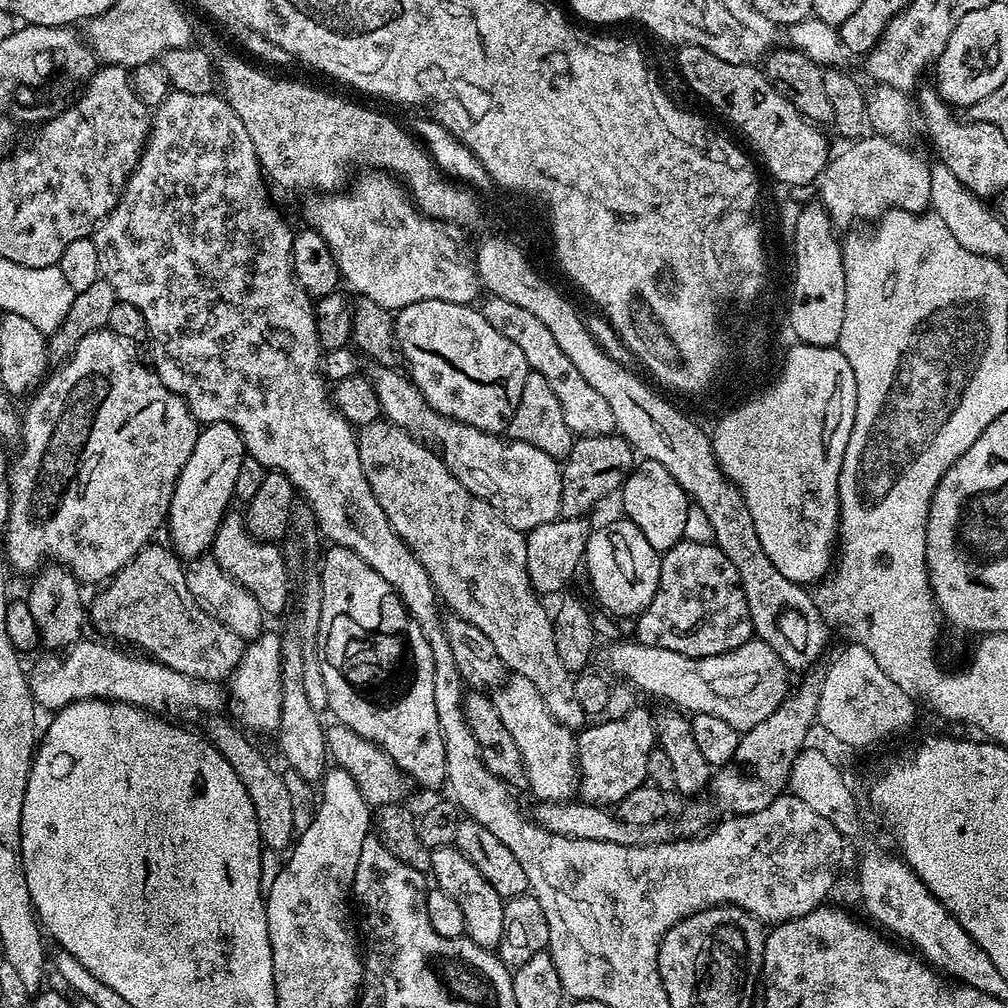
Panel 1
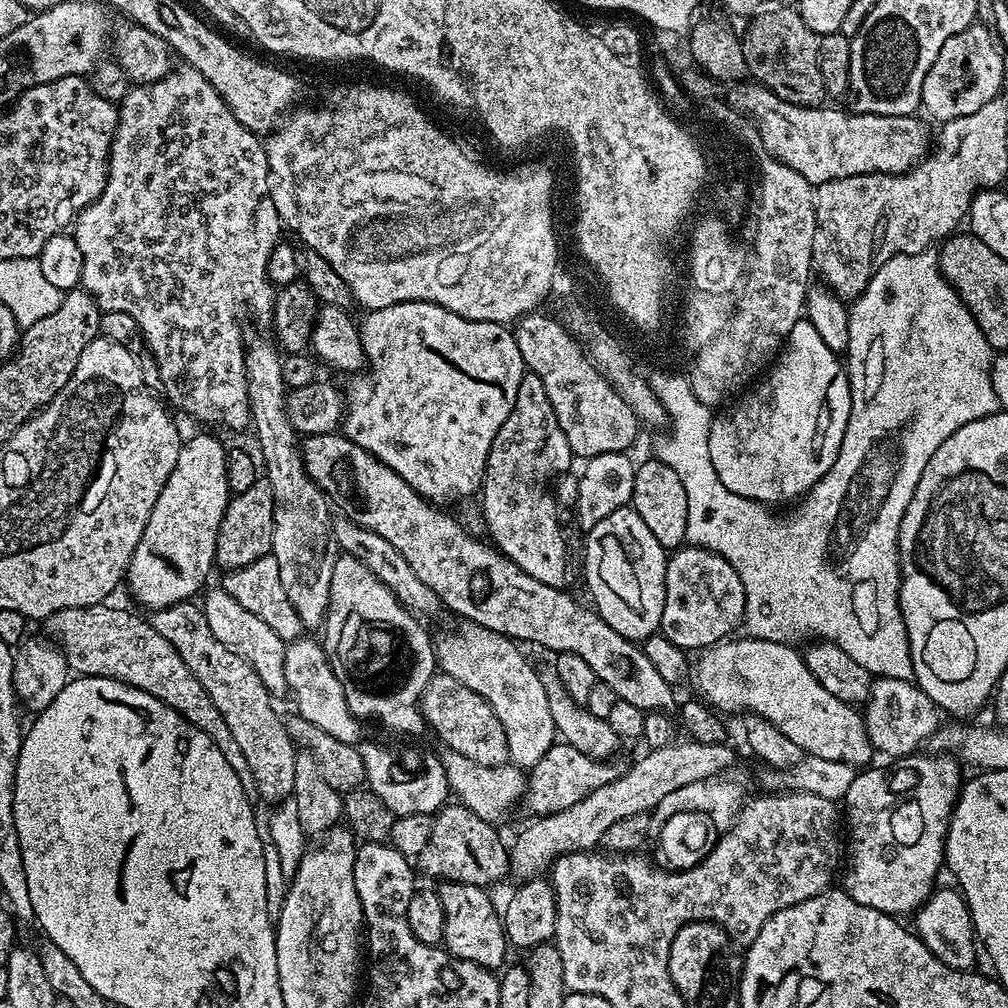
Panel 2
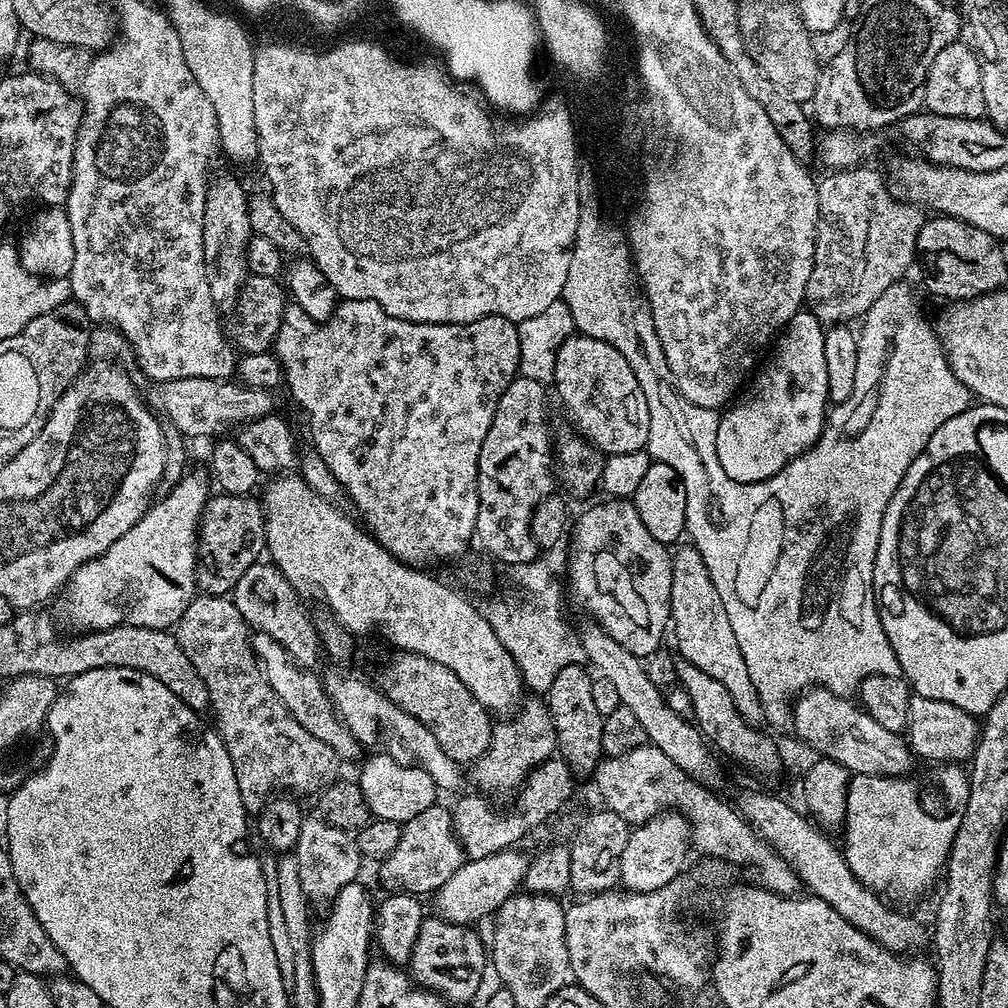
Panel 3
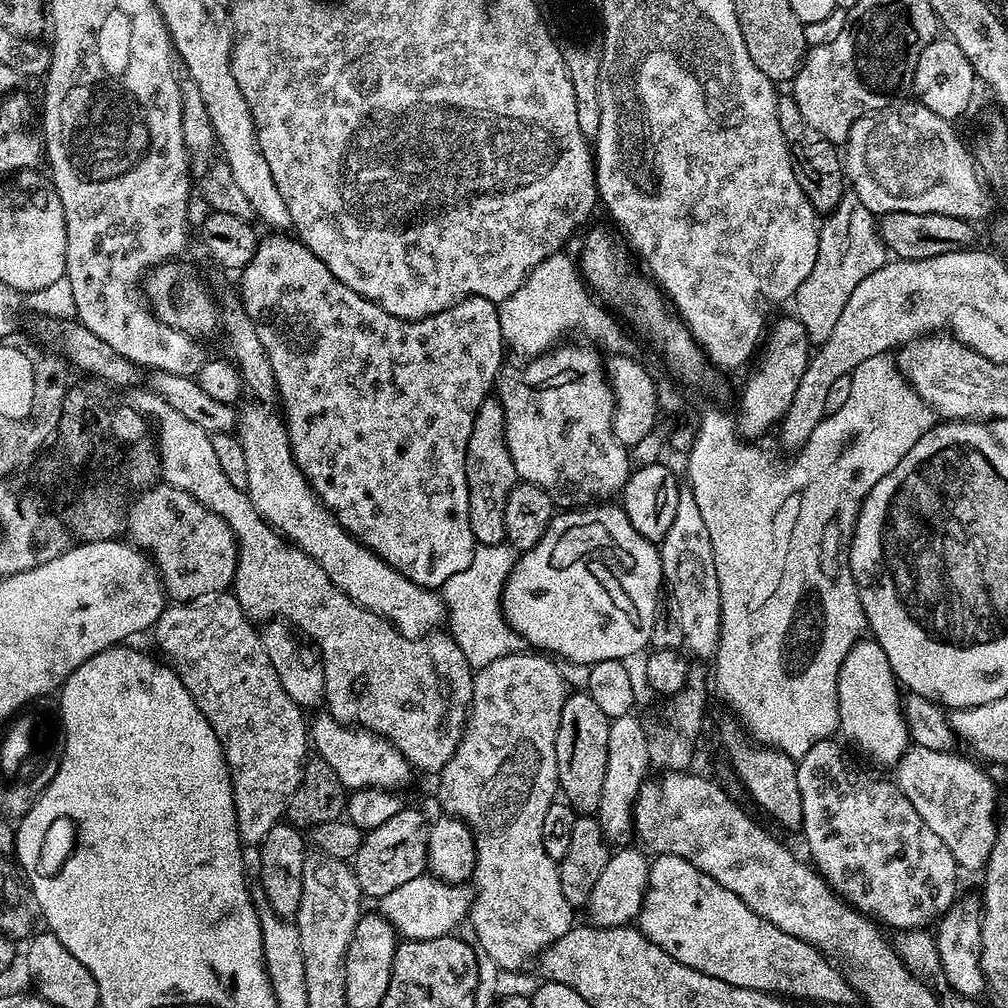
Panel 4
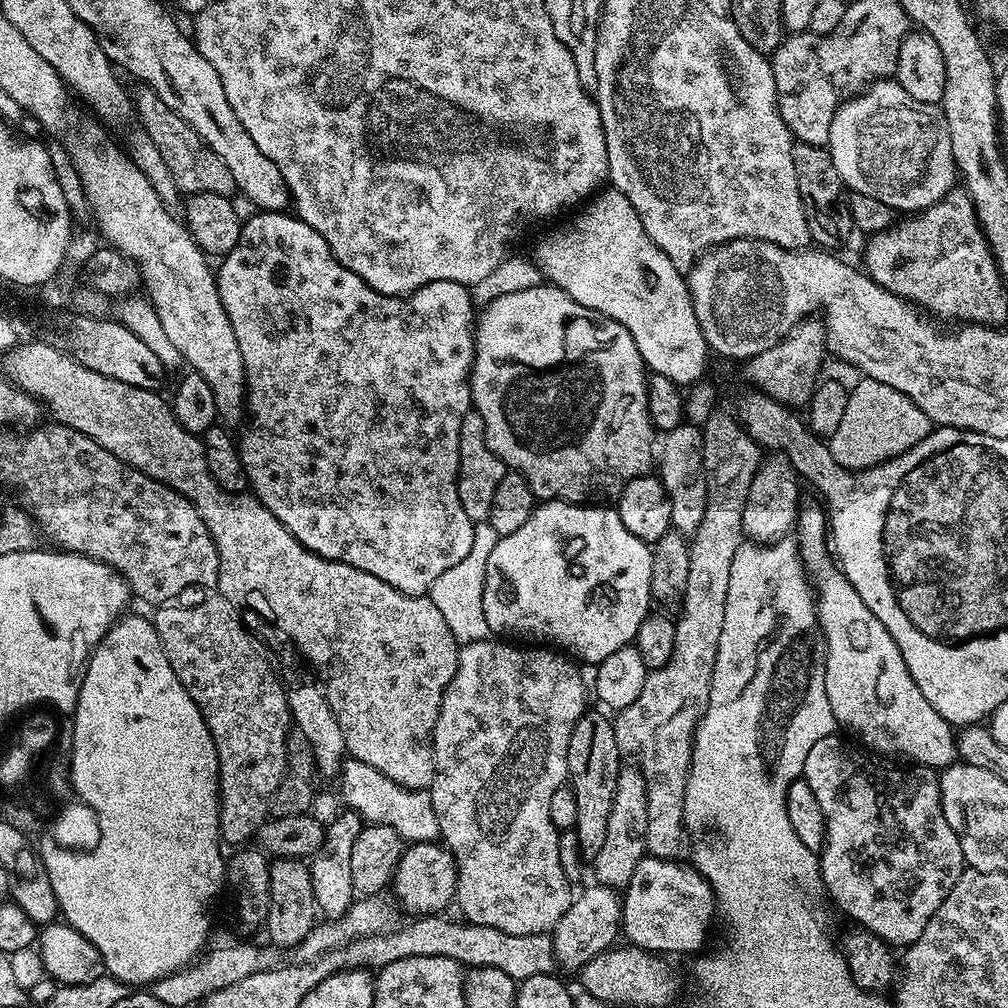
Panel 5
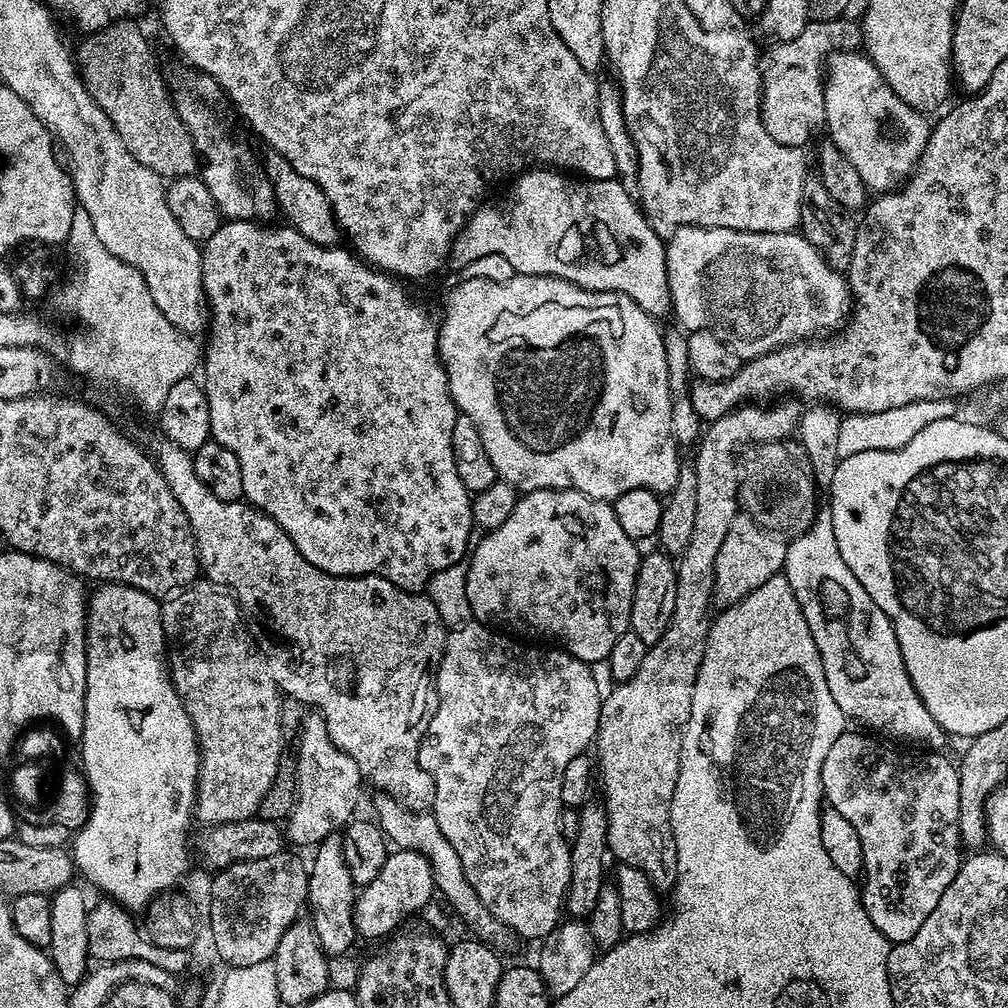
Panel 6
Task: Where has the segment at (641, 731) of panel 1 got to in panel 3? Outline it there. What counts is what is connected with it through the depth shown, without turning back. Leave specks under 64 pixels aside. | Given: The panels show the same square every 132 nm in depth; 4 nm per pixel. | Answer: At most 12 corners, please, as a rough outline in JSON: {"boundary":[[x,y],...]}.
{"boundary":[[549,758],[503,812],[484,794],[451,805],[469,860],[509,851],[572,796],[574,773]]}

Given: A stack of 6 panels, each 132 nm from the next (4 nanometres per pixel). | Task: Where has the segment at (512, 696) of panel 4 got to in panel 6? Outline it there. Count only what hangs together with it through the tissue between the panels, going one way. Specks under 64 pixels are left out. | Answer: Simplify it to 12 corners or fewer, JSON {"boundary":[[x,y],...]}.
{"boundary":[[465,622],[418,750],[482,906],[539,942],[589,665]]}

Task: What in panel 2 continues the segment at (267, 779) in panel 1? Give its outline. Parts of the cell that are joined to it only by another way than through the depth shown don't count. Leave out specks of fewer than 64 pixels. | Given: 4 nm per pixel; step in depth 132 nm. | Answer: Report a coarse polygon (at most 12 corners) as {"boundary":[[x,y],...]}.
{"boundary":[[105,602],[58,610],[47,639],[76,676],[158,698],[206,733],[244,792],[230,726],[151,619]]}

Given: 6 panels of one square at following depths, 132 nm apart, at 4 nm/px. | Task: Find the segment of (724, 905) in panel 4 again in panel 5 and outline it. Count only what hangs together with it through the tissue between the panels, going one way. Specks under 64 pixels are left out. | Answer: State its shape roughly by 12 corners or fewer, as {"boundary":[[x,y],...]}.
{"boundary":[[647,854],[622,892],[631,947],[696,954],[718,912],[691,863]]}

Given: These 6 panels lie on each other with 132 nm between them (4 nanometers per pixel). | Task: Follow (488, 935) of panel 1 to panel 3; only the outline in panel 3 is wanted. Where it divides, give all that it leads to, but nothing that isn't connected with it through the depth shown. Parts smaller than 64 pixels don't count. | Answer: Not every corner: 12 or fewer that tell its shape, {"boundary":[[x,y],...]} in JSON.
{"boundary":[[424,919],[406,968],[449,1005],[476,996],[486,940]]}

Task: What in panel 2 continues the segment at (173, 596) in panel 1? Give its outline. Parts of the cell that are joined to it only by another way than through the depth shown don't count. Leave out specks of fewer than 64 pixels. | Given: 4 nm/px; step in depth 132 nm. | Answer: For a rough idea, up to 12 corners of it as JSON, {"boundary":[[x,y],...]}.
{"boundary":[[199,603],[150,619],[230,726],[255,795],[294,790],[298,748],[246,658]]}

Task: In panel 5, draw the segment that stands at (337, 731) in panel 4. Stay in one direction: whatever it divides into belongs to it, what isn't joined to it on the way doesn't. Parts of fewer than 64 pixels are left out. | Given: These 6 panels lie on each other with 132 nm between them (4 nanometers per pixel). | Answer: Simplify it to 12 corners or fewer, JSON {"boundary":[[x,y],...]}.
{"boundary":[[345,759],[343,807],[404,841],[440,840],[431,791]]}

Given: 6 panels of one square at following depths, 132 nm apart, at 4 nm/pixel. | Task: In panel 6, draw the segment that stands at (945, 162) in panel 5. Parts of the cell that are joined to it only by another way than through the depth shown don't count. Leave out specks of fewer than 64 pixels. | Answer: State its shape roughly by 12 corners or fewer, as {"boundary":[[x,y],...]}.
{"boundary":[[867,55],[827,57],[824,124],[869,190],[899,189],[929,117]]}

